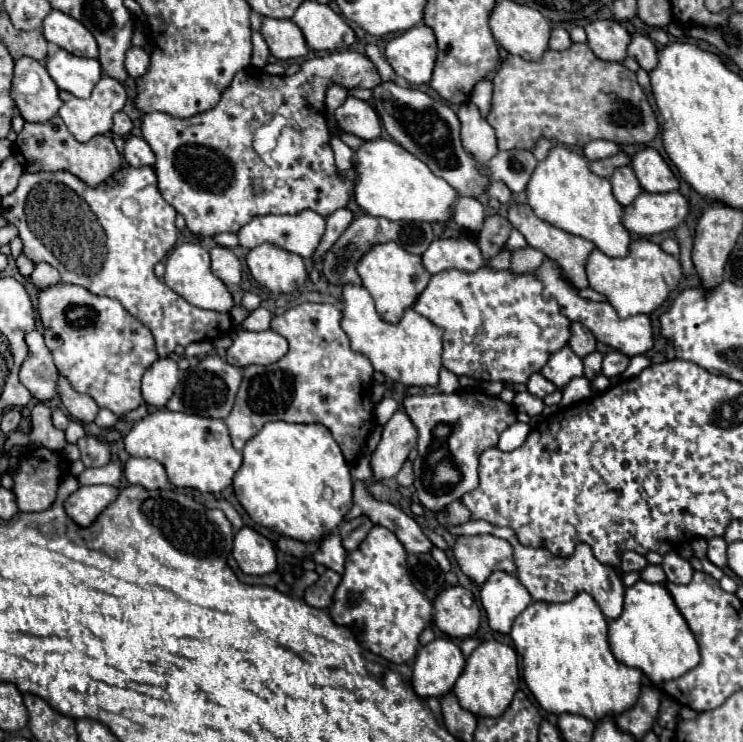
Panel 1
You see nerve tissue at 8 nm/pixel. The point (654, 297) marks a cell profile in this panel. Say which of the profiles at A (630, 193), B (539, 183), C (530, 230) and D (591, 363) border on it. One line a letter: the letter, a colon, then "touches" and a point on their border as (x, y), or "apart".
A: apart
B: touches (614, 256)
C: touches (585, 266)
D: apart

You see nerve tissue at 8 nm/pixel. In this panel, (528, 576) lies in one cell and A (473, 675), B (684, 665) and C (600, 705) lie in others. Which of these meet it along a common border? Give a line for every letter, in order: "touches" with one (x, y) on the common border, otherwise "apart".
A: apart
B: touches (622, 606)
C: touches (572, 598)

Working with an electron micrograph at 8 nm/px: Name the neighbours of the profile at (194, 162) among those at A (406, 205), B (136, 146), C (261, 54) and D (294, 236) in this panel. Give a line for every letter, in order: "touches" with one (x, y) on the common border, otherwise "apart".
A: touches (353, 181)
B: touches (150, 148)
C: touches (256, 66)
D: touches (281, 213)

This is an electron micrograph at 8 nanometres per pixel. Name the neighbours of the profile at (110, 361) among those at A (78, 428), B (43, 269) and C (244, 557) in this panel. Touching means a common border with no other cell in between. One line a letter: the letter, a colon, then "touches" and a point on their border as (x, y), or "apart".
A: apart
B: touches (49, 287)
C: apart

